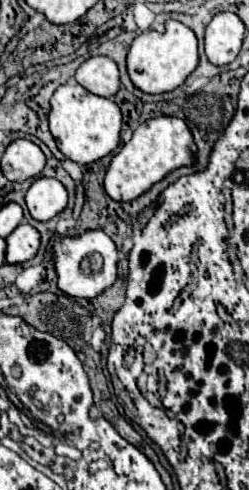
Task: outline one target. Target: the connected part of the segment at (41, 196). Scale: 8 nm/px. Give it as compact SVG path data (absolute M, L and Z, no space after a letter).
M37 178L29 186L25 194L25 202L27 202L29 214L35 220L45 222L55 218L67 206L67 190L55 178Z

